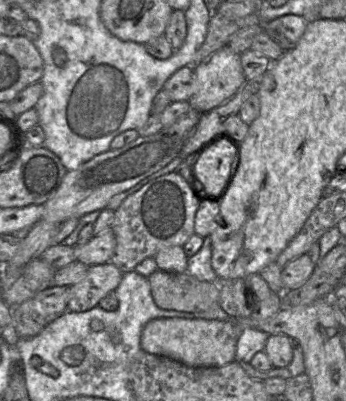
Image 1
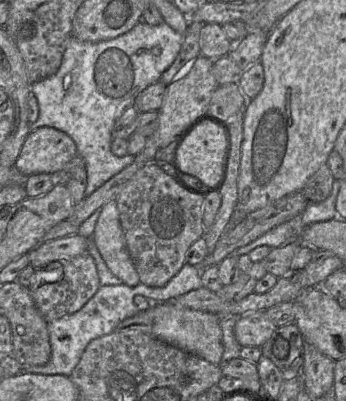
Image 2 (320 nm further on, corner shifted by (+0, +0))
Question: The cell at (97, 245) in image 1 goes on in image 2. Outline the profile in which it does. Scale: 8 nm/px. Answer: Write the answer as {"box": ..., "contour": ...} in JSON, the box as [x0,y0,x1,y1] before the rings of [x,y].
{"box":[29,233,88,268],"contour":[[[78,233],[63,238],[40,243],[29,253],[30,265],[34,268],[45,268],[48,264],[66,260],[87,252],[88,238]]]}

